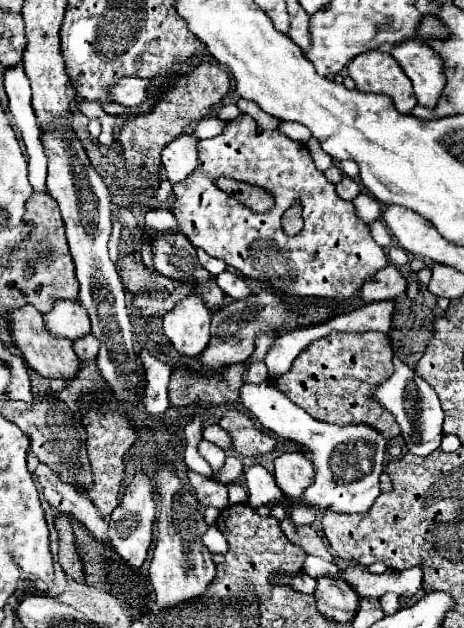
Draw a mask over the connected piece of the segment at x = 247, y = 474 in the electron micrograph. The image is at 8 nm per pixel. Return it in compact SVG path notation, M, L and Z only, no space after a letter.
M250 465L244 469L244 479L246 487L250 491L250 507L260 507L260 505L274 505L276 501L282 501L284 495L276 487L274 477L268 475L268 471L262 471L260 465Z

